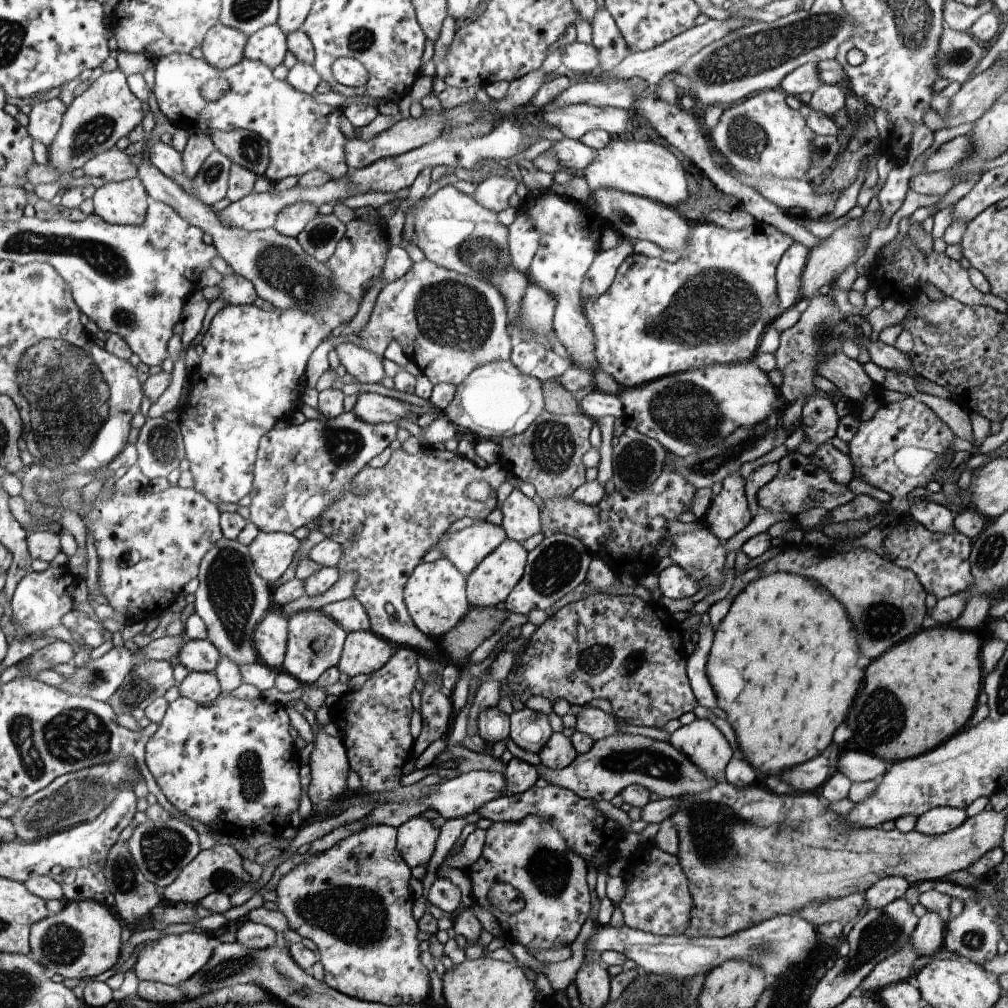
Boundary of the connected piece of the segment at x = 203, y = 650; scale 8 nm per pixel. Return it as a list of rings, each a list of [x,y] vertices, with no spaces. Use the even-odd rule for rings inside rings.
[[[207,638],[188,639],[188,642],[185,642],[182,646],[175,663],[186,666],[189,672],[215,673],[221,664],[221,659],[221,651]]]

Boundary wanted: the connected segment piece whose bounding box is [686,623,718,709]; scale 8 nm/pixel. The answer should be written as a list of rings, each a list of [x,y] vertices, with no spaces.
[[[700,623],[697,633],[699,634],[699,642],[688,660],[688,680],[690,680],[690,686],[696,694],[696,700],[698,704],[706,706],[707,708],[718,707],[716,696],[714,696],[714,690],[708,680],[706,674],[706,663],[708,662],[708,655],[714,638],[714,628],[711,624]]]

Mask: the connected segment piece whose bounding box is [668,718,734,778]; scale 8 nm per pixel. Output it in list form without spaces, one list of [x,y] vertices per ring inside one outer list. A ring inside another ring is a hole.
[[[695,718],[690,724],[682,725],[670,735],[668,743],[686,754],[710,778],[720,776],[734,754],[728,740],[708,719]]]

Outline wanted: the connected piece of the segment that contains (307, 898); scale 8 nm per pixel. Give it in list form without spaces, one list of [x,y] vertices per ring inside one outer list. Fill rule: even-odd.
[[[368,825],[348,836],[348,838],[340,840],[332,848],[308,856],[304,862],[298,864],[296,868],[292,868],[278,882],[275,902],[278,911],[282,912],[286,917],[290,929],[298,932],[302,938],[309,938],[316,944],[318,954],[320,954],[320,962],[324,968],[323,981],[329,984],[330,988],[337,989],[338,992],[345,993],[358,1000],[382,1003],[393,1007],[400,1006],[401,1004],[412,1006],[416,1002],[424,1002],[424,998],[428,996],[428,988],[430,988],[430,970],[420,960],[420,940],[416,938],[420,930],[418,930],[418,922],[412,916],[412,906],[414,906],[414,902],[417,899],[408,890],[410,867],[406,864],[406,861],[401,856],[400,850],[397,848],[397,835],[397,828],[388,825]]]

